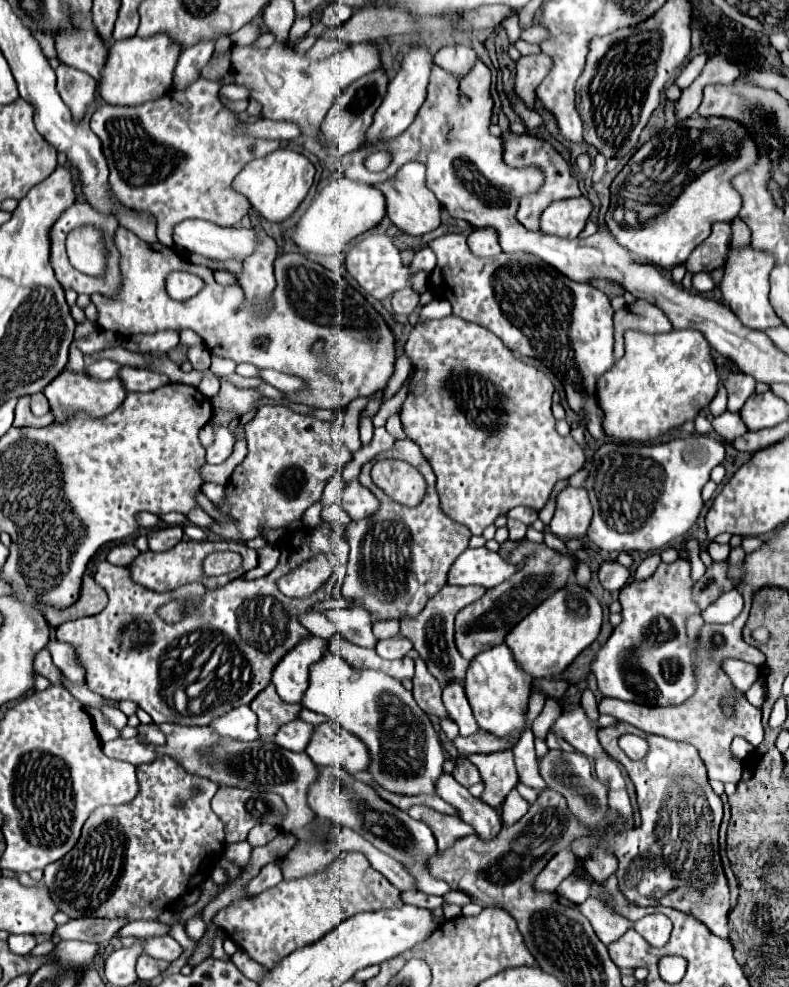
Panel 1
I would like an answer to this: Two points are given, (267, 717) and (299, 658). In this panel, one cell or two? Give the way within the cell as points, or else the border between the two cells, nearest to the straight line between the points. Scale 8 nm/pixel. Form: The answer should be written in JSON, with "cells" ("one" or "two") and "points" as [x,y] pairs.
{"cells":"two","points":[[271,684],[274,684],[274,687],[276,688],[278,695],[280,695],[280,697],[284,701],[287,701],[288,703],[301,704]]}

